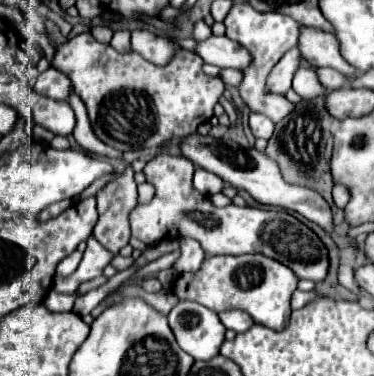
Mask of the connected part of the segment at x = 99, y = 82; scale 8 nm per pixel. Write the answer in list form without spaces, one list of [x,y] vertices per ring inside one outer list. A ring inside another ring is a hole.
[[[89,32],[79,34],[57,46],[53,56],[53,68],[67,74],[73,82],[73,92],[83,100],[89,112],[89,120],[99,140],[117,148],[119,152],[139,150],[139,148],[155,148],[167,140],[183,138],[197,130],[199,124],[209,122],[213,116],[213,106],[219,102],[219,96],[225,90],[221,78],[207,76],[201,66],[203,60],[199,54],[189,50],[179,50],[165,68],[157,68],[151,62],[145,62],[139,54],[119,54],[111,48],[111,44],[97,42]]]

